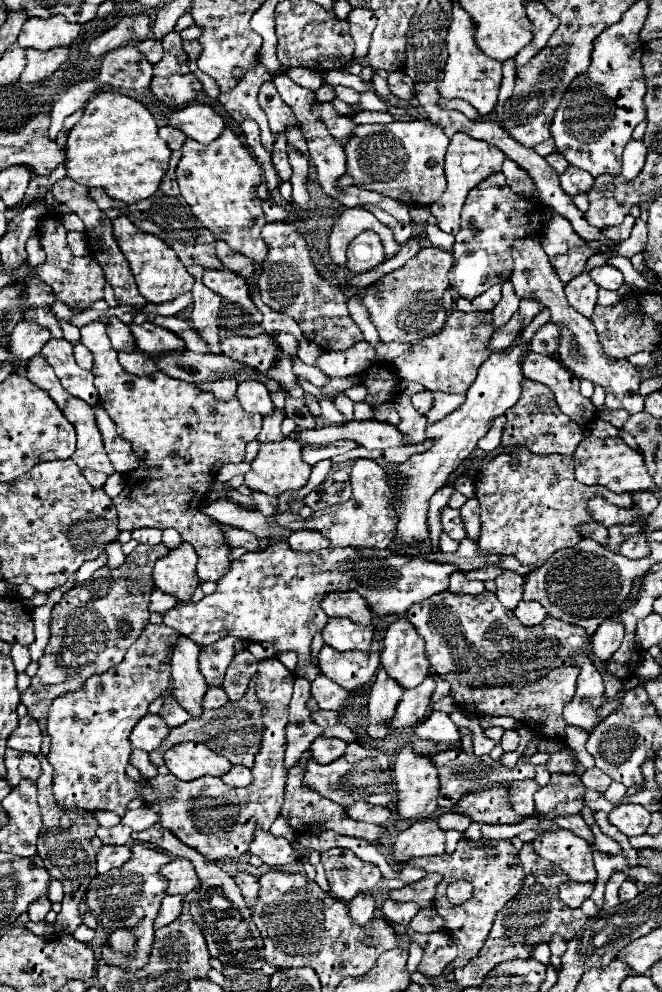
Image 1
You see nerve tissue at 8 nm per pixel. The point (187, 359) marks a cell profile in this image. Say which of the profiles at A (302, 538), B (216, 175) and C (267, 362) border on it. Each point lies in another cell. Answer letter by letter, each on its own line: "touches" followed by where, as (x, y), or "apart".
A: apart
B: apart
C: touches (244, 363)

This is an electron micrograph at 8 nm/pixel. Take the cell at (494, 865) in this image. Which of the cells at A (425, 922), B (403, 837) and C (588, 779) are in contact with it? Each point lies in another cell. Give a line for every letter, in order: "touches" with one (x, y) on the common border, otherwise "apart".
A: touches (439, 915)
B: touches (424, 856)
C: apart

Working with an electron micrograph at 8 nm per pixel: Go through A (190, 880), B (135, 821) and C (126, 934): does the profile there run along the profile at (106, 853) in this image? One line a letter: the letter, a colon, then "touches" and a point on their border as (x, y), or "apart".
A: apart
B: apart
C: apart

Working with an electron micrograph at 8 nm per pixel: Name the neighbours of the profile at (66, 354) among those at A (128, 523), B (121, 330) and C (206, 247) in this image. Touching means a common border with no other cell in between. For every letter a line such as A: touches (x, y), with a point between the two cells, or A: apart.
A: touches (95, 386)
B: apart
C: apart

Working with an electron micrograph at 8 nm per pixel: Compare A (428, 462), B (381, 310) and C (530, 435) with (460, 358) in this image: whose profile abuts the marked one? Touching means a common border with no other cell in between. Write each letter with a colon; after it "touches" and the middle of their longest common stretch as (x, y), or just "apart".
A: touches (476, 371)
B: touches (435, 333)
C: apart

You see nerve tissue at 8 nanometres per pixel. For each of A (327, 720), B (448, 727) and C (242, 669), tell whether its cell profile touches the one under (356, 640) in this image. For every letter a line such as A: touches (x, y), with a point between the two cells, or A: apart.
A: apart
B: apart
C: apart

